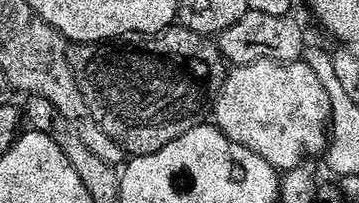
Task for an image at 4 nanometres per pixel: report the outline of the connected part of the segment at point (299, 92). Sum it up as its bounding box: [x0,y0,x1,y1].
[213,61,331,171]

